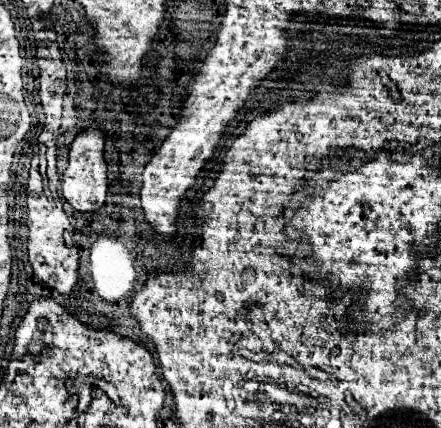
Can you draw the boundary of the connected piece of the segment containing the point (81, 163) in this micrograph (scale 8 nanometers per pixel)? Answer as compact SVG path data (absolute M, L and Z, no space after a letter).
M93 128L81 132L71 144L69 168L65 170L63 178L63 198L71 204L75 212L97 212L105 206L107 166L103 160L103 144L105 144L105 134Z

